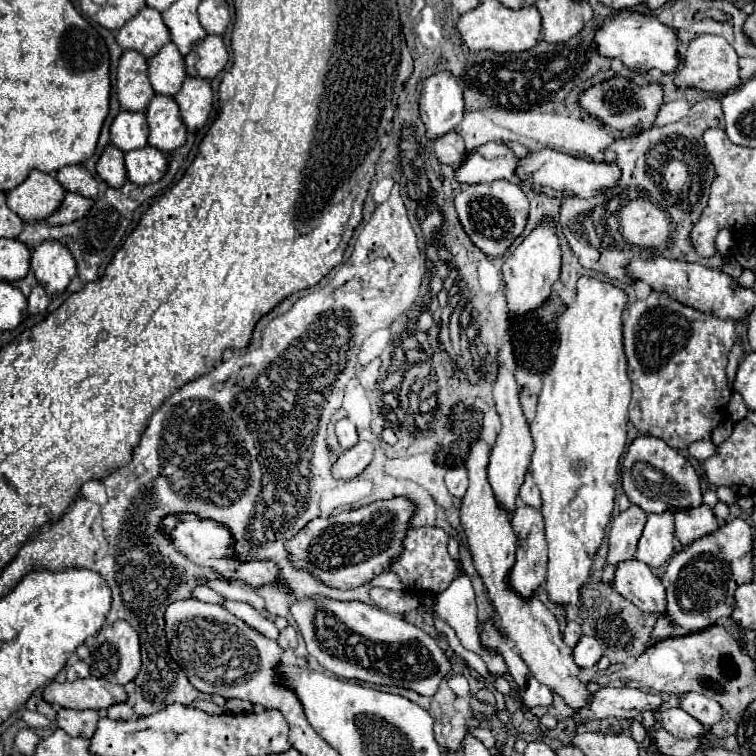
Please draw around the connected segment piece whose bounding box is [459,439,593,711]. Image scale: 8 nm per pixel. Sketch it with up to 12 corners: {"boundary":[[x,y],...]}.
{"boundary":[[473,443],[459,509],[503,635],[573,711],[593,695],[557,619],[509,583],[517,535]]}

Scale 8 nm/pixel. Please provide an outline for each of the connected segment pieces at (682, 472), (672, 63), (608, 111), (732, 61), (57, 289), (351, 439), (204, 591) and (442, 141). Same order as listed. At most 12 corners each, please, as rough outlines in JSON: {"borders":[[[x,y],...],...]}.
{"borders":[[[651,435],[629,445],[621,485],[647,515],[703,505],[679,451]],[[623,9],[595,29],[597,53],[635,73],[673,73],[677,33]],[[615,77],[579,103],[613,137],[653,127],[661,85]],[[697,35],[675,75],[679,89],[727,93],[739,57],[719,35]],[[59,241],[31,251],[31,271],[51,297],[77,275]],[[349,419],[337,423],[337,437],[343,449],[359,441],[357,429]],[[209,587],[195,589],[193,597],[225,605],[225,597]],[[457,133],[435,141],[443,165],[457,169],[467,149]]]}

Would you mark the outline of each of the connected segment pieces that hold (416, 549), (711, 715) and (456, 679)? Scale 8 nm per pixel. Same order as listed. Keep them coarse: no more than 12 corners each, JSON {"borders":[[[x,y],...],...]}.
{"borders":[[[409,527],[389,563],[411,593],[439,595],[463,573],[439,527]],[[687,693],[681,709],[701,725],[711,727],[723,709],[711,697]],[[449,675],[447,683],[457,697],[469,695],[463,675]]]}

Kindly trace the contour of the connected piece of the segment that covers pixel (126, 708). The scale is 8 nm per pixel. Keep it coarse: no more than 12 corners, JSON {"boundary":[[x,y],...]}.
{"boundary":[[129,703],[111,705],[109,719],[129,719],[135,717]]}

